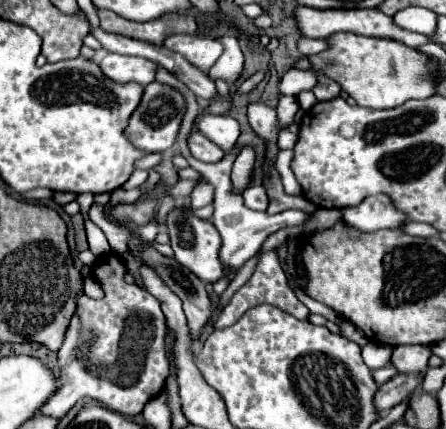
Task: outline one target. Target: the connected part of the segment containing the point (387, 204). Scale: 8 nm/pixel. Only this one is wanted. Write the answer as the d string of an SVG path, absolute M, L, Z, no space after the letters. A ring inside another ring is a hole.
M374 194L364 198L356 206L342 208L344 220L364 232L376 232L380 228L402 228L406 214L400 212L388 194Z

